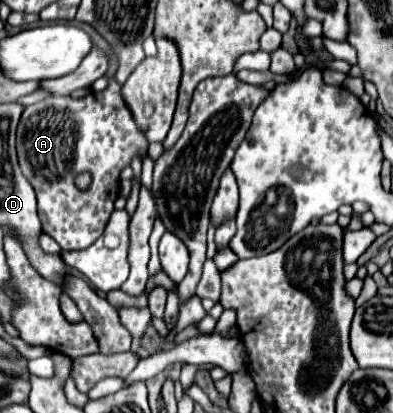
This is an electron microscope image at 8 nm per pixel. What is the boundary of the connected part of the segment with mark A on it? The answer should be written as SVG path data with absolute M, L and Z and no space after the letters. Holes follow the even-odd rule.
M109 78L109 88L103 94L87 94L81 102L73 102L73 98L65 98L61 112L55 110L55 114L45 116L37 104L31 104L23 110L21 122L17 128L17 154L19 154L19 166L25 172L25 178L35 188L37 202L39 202L39 218L43 222L45 234L49 234L61 250L83 250L91 246L105 230L105 224L113 212L113 204L119 196L119 172L131 164L131 158L135 154L147 152L147 138L143 132L137 130L137 124L125 106L121 98L121 86ZM81 172L91 172L93 182L87 192L79 190L75 186L75 176Z

